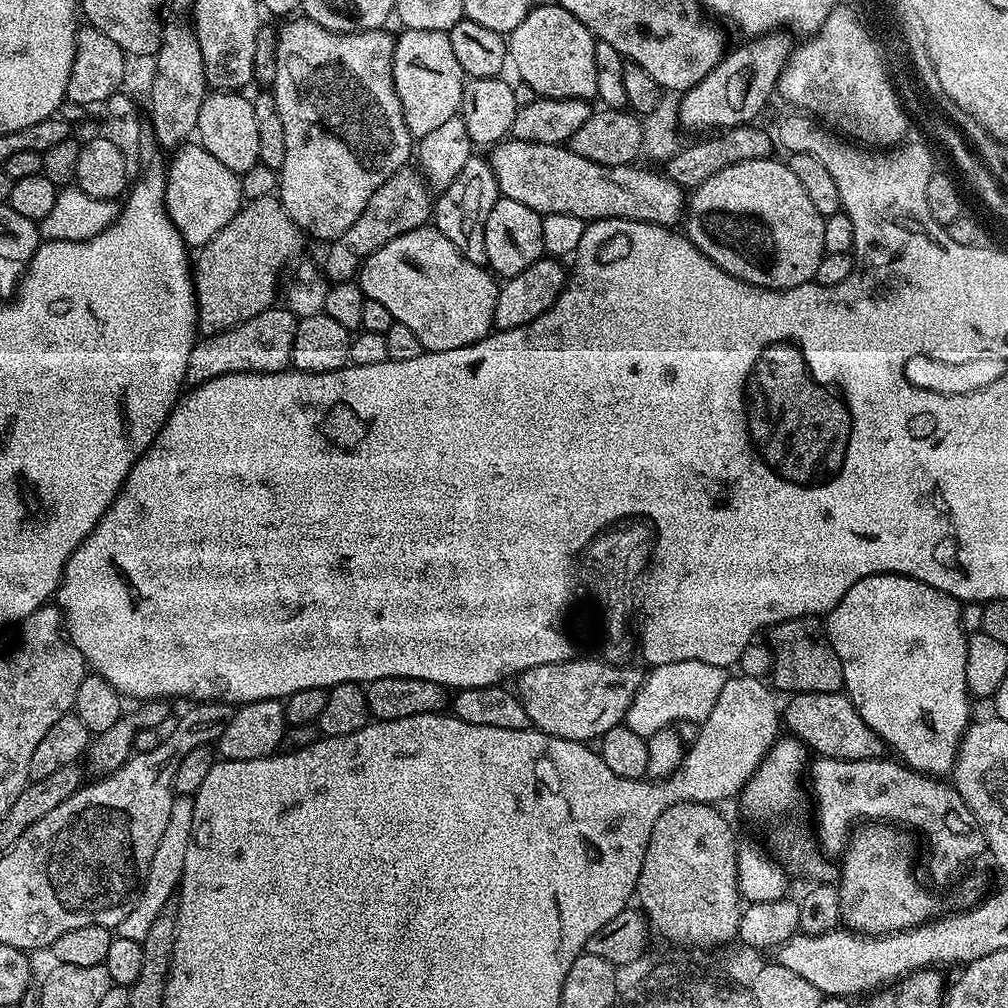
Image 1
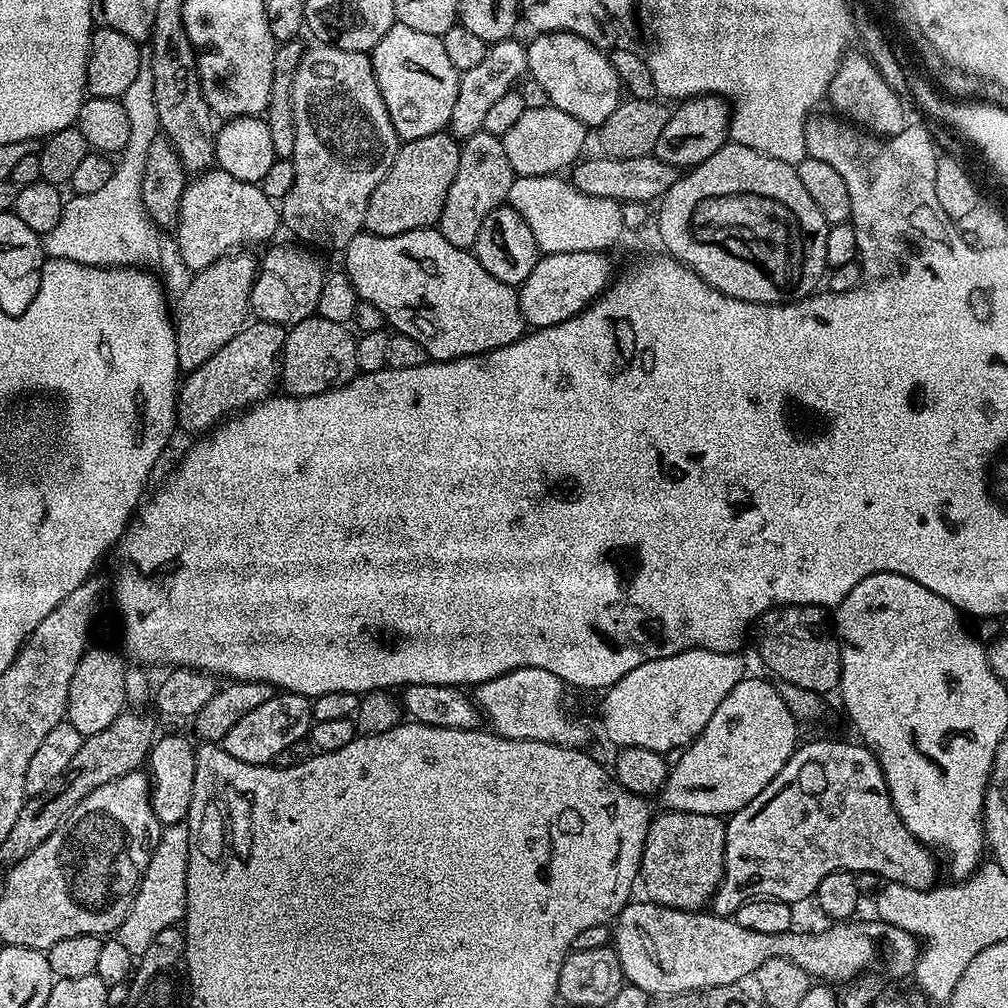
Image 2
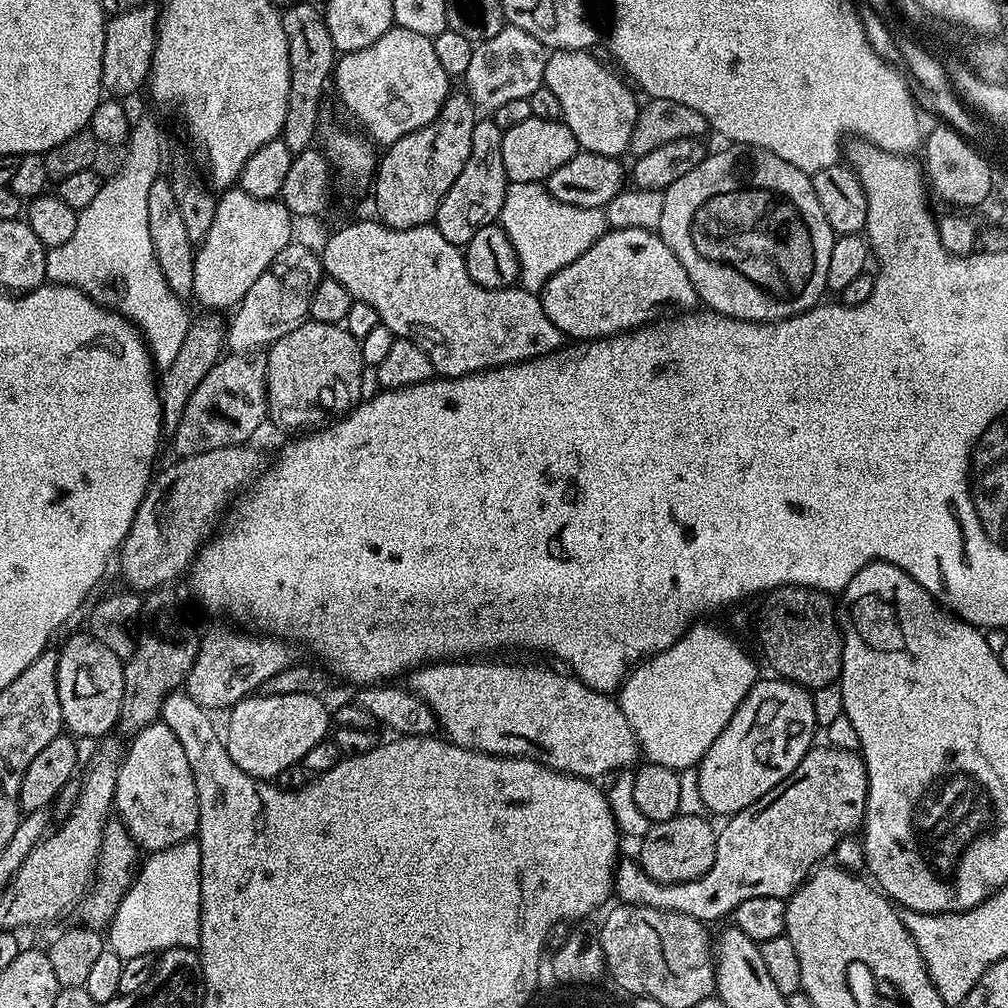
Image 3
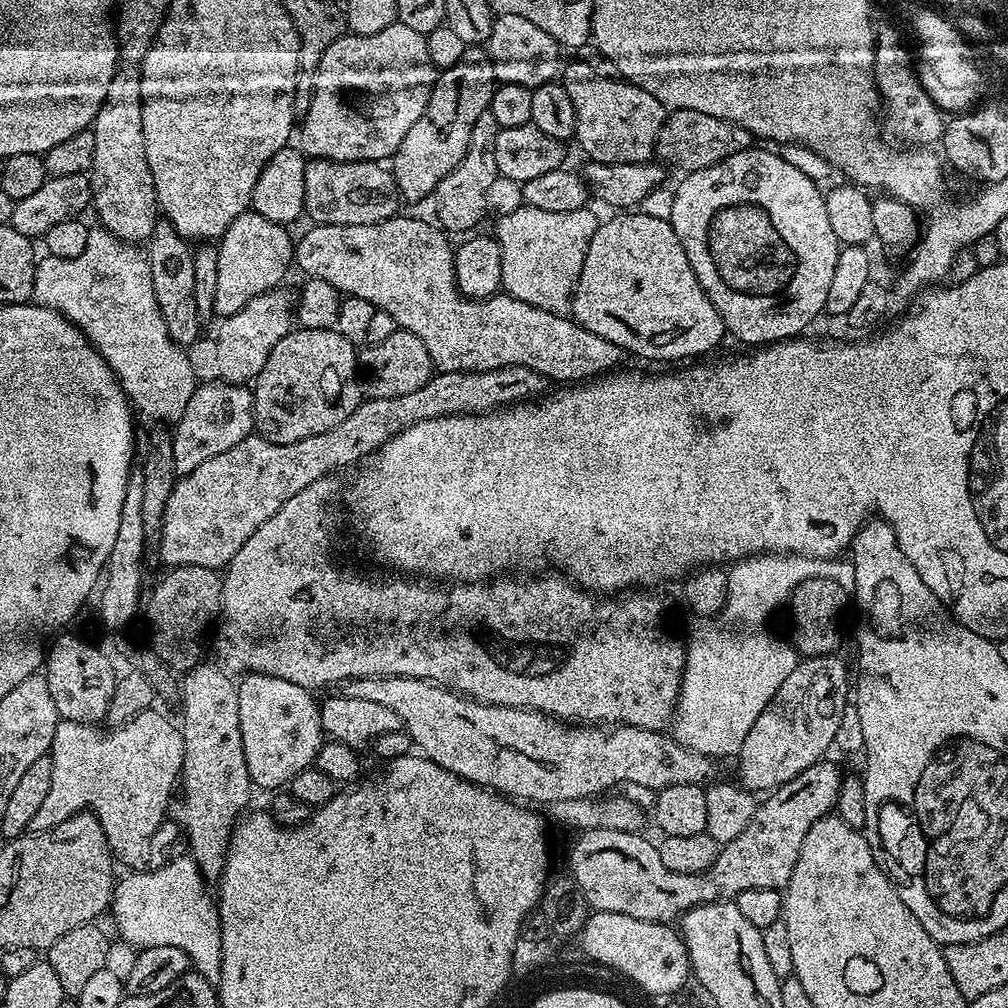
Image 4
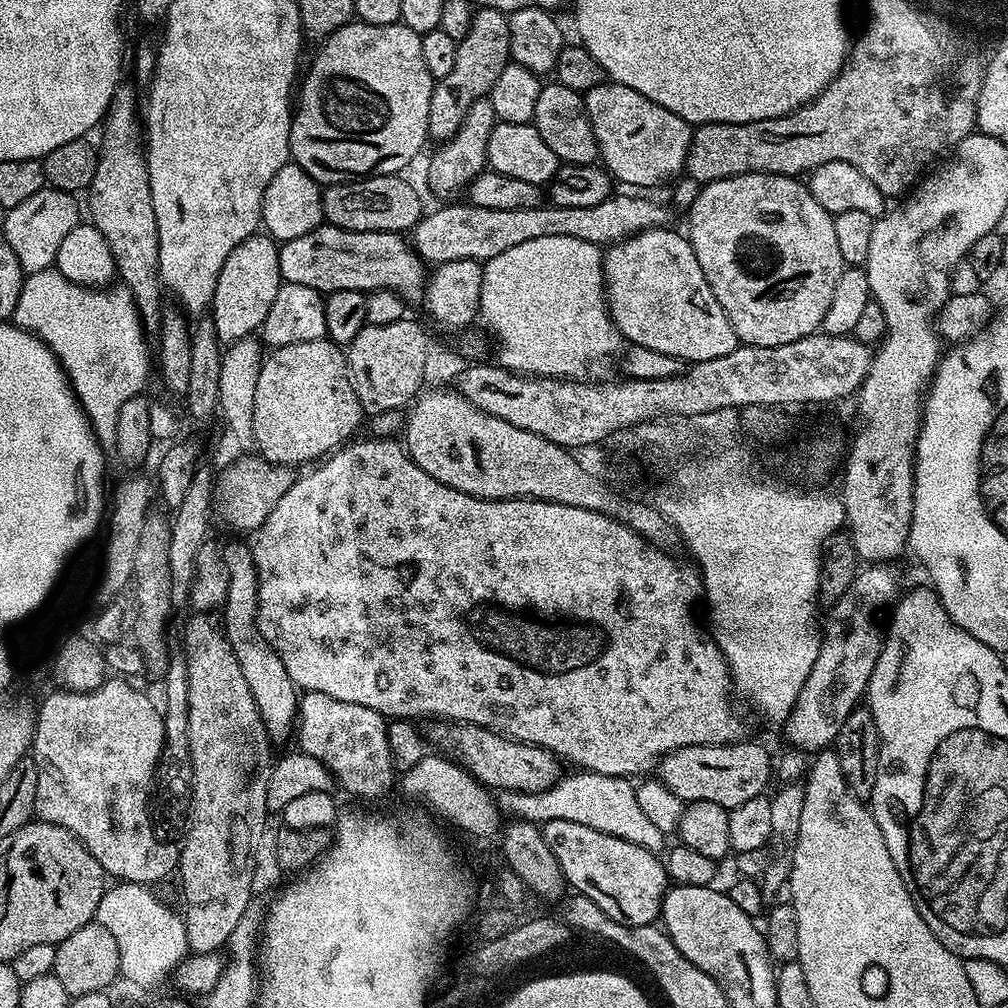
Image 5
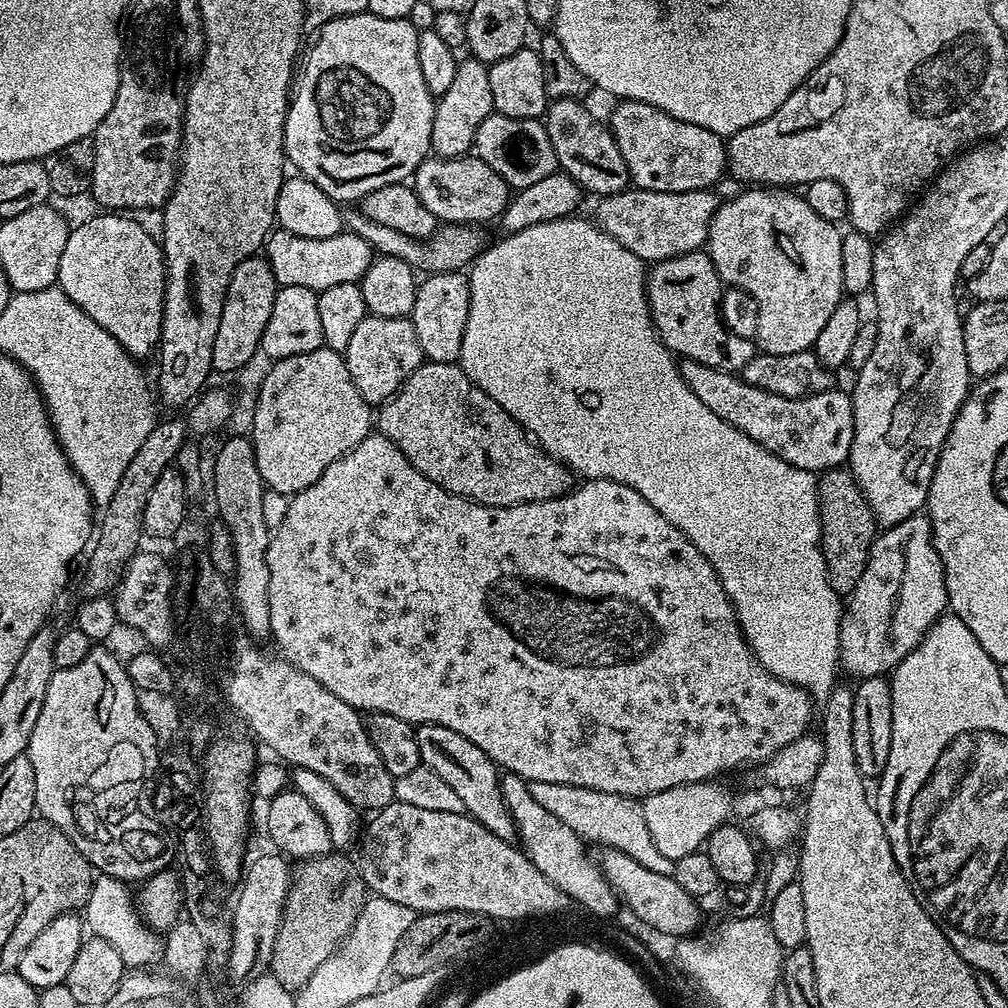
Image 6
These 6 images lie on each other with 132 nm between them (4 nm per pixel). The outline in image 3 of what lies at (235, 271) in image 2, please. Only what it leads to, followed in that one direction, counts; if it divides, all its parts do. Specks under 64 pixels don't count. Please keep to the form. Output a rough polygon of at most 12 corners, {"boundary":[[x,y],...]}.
{"boundary":[[216,314],[189,323],[158,378],[161,429],[174,434],[198,382],[225,351]]}

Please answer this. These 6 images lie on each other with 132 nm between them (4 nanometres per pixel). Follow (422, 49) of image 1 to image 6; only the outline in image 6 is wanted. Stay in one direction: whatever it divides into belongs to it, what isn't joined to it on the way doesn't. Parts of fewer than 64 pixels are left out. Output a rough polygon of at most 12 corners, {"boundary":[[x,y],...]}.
{"boundary":[[331,20],[284,154],[337,202],[432,152],[416,27]]}

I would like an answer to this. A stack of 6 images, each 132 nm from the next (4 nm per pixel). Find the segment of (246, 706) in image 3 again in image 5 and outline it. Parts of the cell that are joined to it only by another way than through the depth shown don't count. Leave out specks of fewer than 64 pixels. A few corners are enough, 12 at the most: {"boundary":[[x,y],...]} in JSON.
{"boundary":[[223,545],[230,586],[222,627],[254,706],[279,742],[293,735],[298,689],[256,622],[252,549]]}

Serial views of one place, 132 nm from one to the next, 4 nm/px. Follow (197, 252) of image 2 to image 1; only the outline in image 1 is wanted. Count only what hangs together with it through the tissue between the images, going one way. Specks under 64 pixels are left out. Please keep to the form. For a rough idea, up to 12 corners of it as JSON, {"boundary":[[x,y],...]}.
{"boundary":[[185,142],[164,205],[199,250],[245,203],[240,176]]}

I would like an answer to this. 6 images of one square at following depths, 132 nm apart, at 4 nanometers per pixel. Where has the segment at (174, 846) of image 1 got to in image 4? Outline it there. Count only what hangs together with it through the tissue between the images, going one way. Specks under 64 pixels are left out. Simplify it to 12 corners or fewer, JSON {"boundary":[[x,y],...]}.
{"boundary":[[191,855],[115,881],[136,950],[176,946],[219,985],[217,901]]}

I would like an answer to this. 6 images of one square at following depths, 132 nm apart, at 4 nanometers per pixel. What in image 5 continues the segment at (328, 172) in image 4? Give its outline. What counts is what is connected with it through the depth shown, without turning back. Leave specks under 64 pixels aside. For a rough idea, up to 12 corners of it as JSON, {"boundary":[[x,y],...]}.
{"boundary":[[403,175],[323,189],[342,230],[407,233],[425,215]]}

